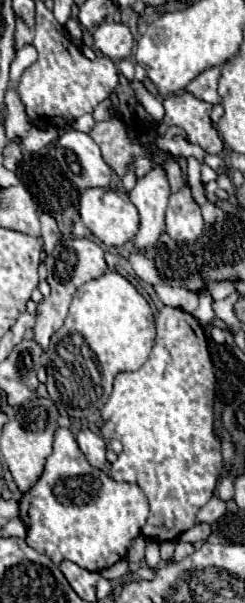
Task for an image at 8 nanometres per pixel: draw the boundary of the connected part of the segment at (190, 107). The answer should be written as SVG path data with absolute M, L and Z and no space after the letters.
M179 93L169 95L163 99L165 105L165 121L159 125L159 131L163 133L165 127L181 127L191 143L199 143L207 153L217 155L223 149L223 141L217 133L217 129L211 123L211 109L213 105L193 97L191 93Z

